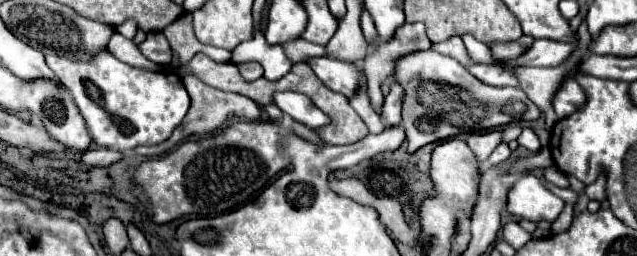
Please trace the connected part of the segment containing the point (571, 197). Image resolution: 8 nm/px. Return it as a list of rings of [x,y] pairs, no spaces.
[[[542,178],[542,182],[544,182],[544,186],[546,186],[546,188],[548,188],[552,194],[556,194],[558,198],[562,198],[565,203],[575,204],[577,202],[578,194],[575,191],[570,190],[570,188],[568,188],[568,190],[562,190],[562,188],[554,186],[552,182],[548,182],[546,178]]]

